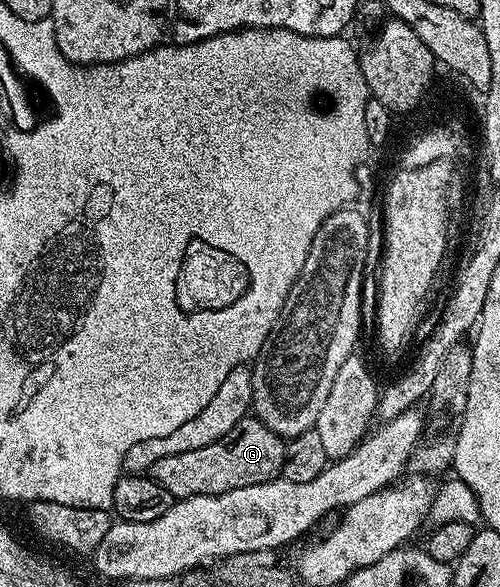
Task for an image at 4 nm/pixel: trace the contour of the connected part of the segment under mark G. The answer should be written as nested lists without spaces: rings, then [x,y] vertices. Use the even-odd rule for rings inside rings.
[[[245,417],[225,437],[213,441],[213,445],[205,445],[205,449],[189,449],[189,453],[172,453],[170,457],[161,457],[150,469],[150,476],[156,479],[162,487],[169,489],[172,500],[188,499],[198,495],[220,495],[229,493],[229,489],[245,489],[245,485],[261,485],[280,478],[283,470],[284,440],[259,419]]]

